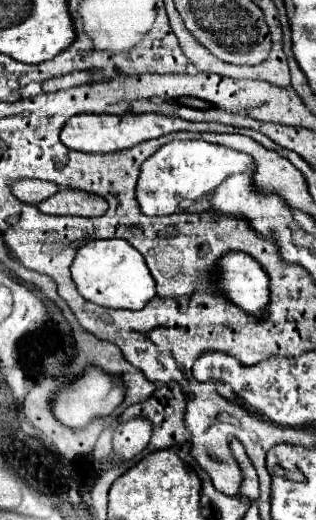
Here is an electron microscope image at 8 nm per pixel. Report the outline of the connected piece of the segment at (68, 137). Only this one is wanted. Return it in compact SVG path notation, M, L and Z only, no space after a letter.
M77 114L67 120L61 130L61 142L69 150L87 152L87 154L109 154L133 148L145 140L159 138L163 134L191 130L191 132L235 132L233 126L213 124L213 122L187 122L175 116L159 116L159 114L123 114L123 116L107 116L107 114Z

